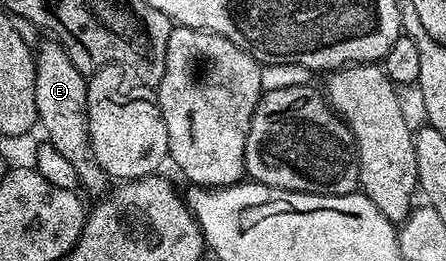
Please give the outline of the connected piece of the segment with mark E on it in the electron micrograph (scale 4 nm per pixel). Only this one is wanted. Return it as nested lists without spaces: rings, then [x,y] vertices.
[[[46,40],[38,46],[34,67],[36,68],[36,112],[41,129],[46,129],[45,137],[54,145],[56,152],[60,152],[60,156],[72,160],[83,191],[86,189],[88,193],[94,194],[93,196],[105,195],[108,190],[108,185],[106,186],[108,175],[100,168],[100,164],[96,164],[96,160],[90,157],[90,128],[86,120],[87,75],[80,73],[76,64],[72,64],[66,49],[56,40]]]

